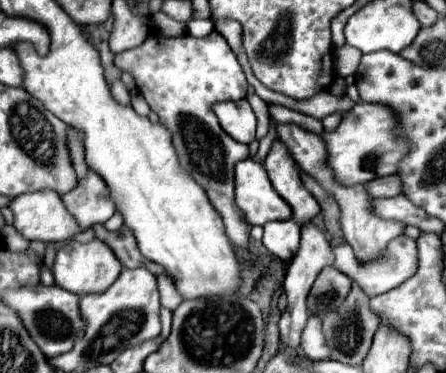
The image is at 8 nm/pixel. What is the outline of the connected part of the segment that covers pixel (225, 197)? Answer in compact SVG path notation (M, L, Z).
M217 30L207 38L193 38L189 34L165 38L155 32L141 46L117 54L115 66L133 74L139 92L151 110L157 112L159 122L171 132L183 170L189 172L195 182L205 186L211 204L223 218L229 240L239 248L247 248L249 226L243 218L243 210L237 208L233 198L233 170L235 162L249 158L249 148L227 138L227 134L217 126L219 122L215 114L211 114L215 102L245 98L249 88L245 72L227 40Z

